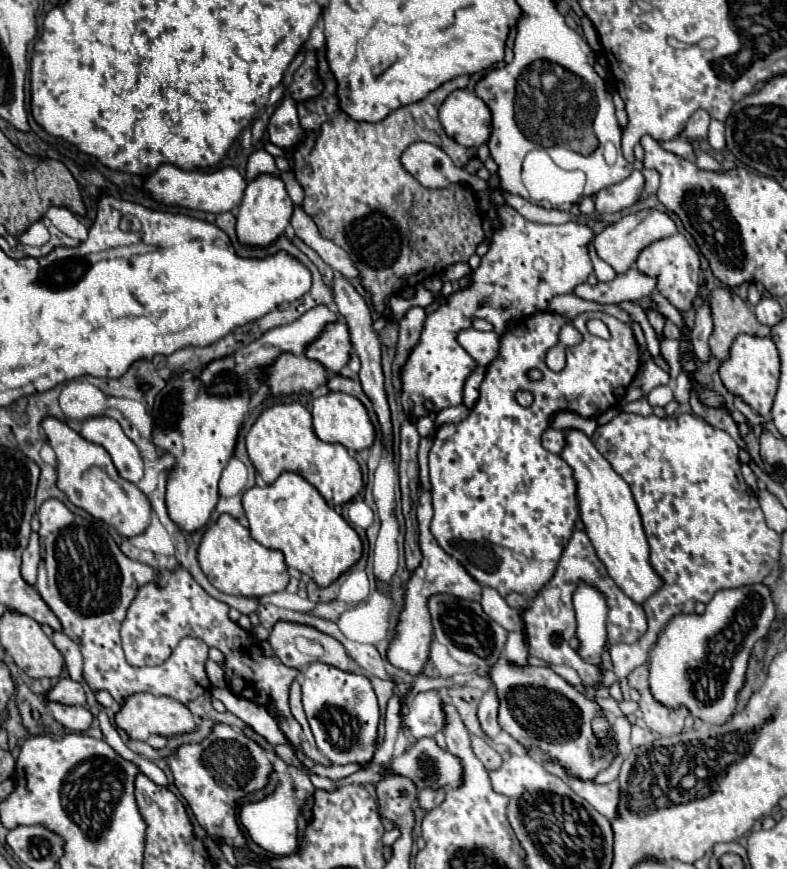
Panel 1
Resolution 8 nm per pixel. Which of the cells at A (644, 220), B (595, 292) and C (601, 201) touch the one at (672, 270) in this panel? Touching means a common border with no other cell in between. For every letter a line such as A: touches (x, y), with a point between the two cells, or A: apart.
A: touches (652, 243)
B: touches (647, 274)
C: apart

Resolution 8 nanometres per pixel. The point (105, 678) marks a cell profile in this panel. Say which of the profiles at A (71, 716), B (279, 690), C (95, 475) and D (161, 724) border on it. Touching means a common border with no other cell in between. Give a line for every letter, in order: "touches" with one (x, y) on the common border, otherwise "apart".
A: apart
B: touches (170, 652)
C: touches (100, 521)
D: touches (154, 695)

